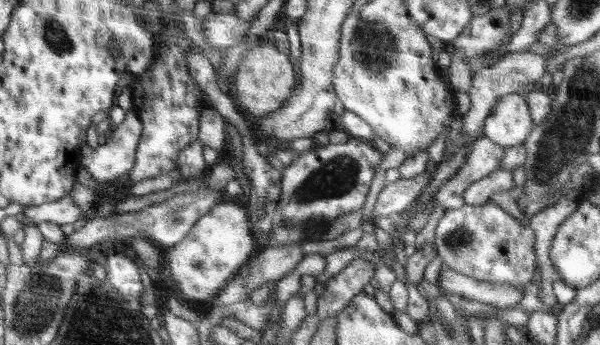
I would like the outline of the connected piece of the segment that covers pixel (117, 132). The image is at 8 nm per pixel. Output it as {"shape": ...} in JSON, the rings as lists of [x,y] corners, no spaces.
{"shape":[[[129,111],[126,113],[125,120],[112,128],[111,138],[108,138],[104,144],[99,145],[96,149],[86,150],[85,147],[81,148],[82,156],[80,157],[79,165],[82,165],[96,181],[96,185],[94,185],[93,189],[104,189],[103,195],[106,197],[105,187],[107,187],[113,179],[117,179],[133,169],[133,165],[135,165],[137,161],[136,152],[141,134],[142,123],[140,119],[134,111]]]}

